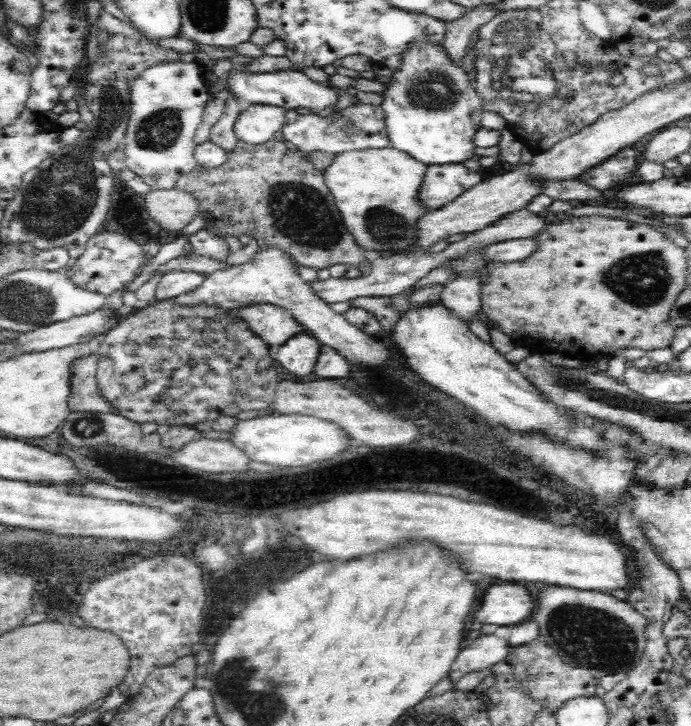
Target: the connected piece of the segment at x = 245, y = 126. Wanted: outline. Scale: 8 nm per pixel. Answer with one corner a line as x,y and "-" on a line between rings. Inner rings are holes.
268,105
243,107
233,126
236,138
254,146
277,138
284,120
283,110

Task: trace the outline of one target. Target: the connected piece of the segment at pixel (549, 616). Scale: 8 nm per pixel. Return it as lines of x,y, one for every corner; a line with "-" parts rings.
558,586
542,588
536,602
540,608
532,618
539,624
539,639
557,650
569,666
600,666
605,674
612,674
620,668
632,669
640,660
646,644
646,619
630,604
608,594

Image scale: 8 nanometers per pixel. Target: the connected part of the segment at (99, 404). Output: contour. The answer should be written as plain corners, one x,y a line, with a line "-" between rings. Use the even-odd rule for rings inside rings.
97,355
87,356
75,364
69,410
74,412
96,412
96,414
121,415
121,412
101,393
97,383

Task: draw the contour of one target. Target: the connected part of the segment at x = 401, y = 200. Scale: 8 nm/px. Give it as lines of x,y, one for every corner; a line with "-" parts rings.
390,146
342,153
325,170
326,184
334,195
348,233
352,234
358,246
372,254
372,258
405,255
420,246
421,220
433,211
420,196
428,167
429,165
422,164
407,152

